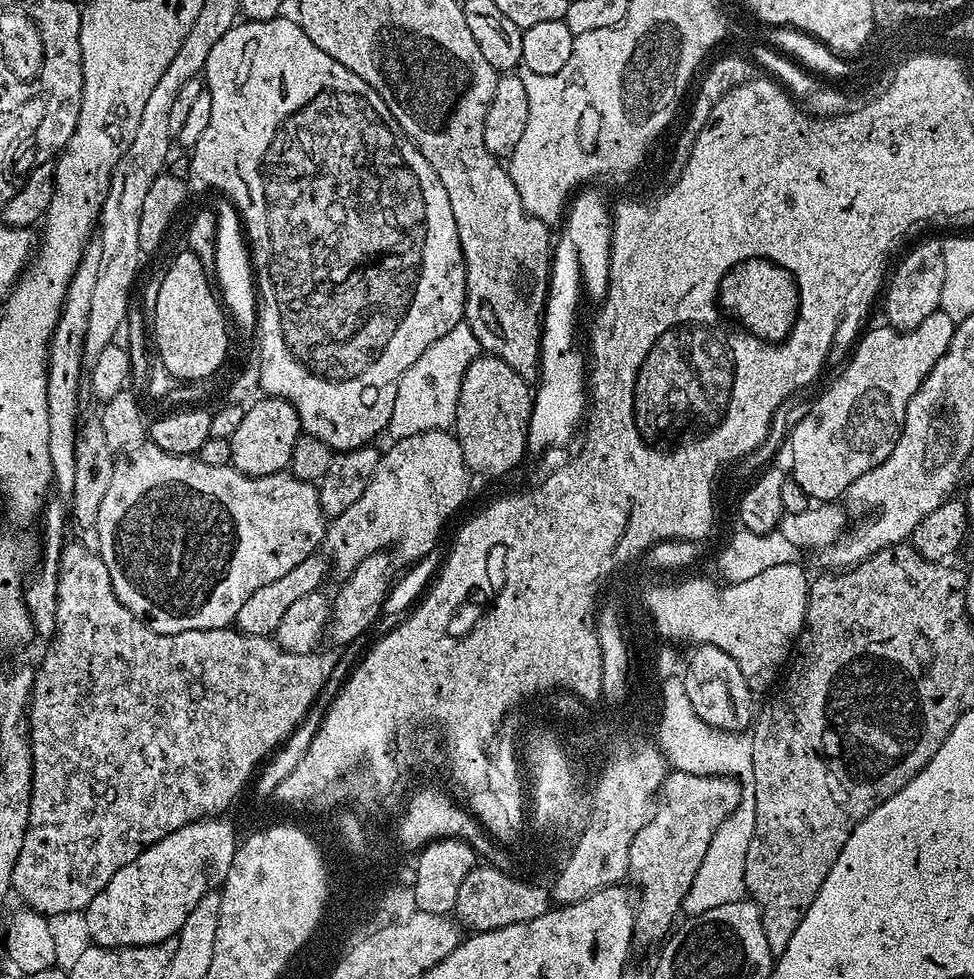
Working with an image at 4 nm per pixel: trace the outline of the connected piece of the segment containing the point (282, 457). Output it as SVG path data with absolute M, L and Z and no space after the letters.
M264 396L252 400L244 408L244 417L230 433L232 441L232 467L244 476L269 476L283 472L292 463L294 446L300 441L302 429L298 410L289 400L277 396Z

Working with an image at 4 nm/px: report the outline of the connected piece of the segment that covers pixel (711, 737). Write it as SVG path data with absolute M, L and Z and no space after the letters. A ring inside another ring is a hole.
M676 688L676 720L688 720L689 773L735 778L740 786L738 806L728 815L726 822L718 826L710 842L710 850L706 850L706 858L702 858L702 866L698 866L698 874L694 874L694 882L684 899L682 912L685 917L690 917L706 914L706 910L715 910L718 906L737 904L745 899L746 850L750 850L750 838L754 838L756 821L752 785L752 741L747 735L725 734L703 724L694 714L686 694L680 696L680 688Z

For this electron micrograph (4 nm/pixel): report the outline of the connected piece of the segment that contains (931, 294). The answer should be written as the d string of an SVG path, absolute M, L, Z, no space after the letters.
M938 239L924 240L916 244L900 260L896 269L891 269L886 280L886 287L882 292L884 300L884 316L891 327L911 332L919 326L930 314L934 314L940 307L942 298L942 282L946 282L946 258L943 243Z

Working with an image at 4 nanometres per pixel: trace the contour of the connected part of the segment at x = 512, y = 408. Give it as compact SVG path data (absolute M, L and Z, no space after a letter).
M481 354L466 370L462 378L462 390L458 394L454 435L462 446L464 462L473 473L481 472L484 476L504 476L511 468L520 464L528 451L528 427L530 426L534 399L533 389L528 389L529 381L520 376L506 362L496 356Z

